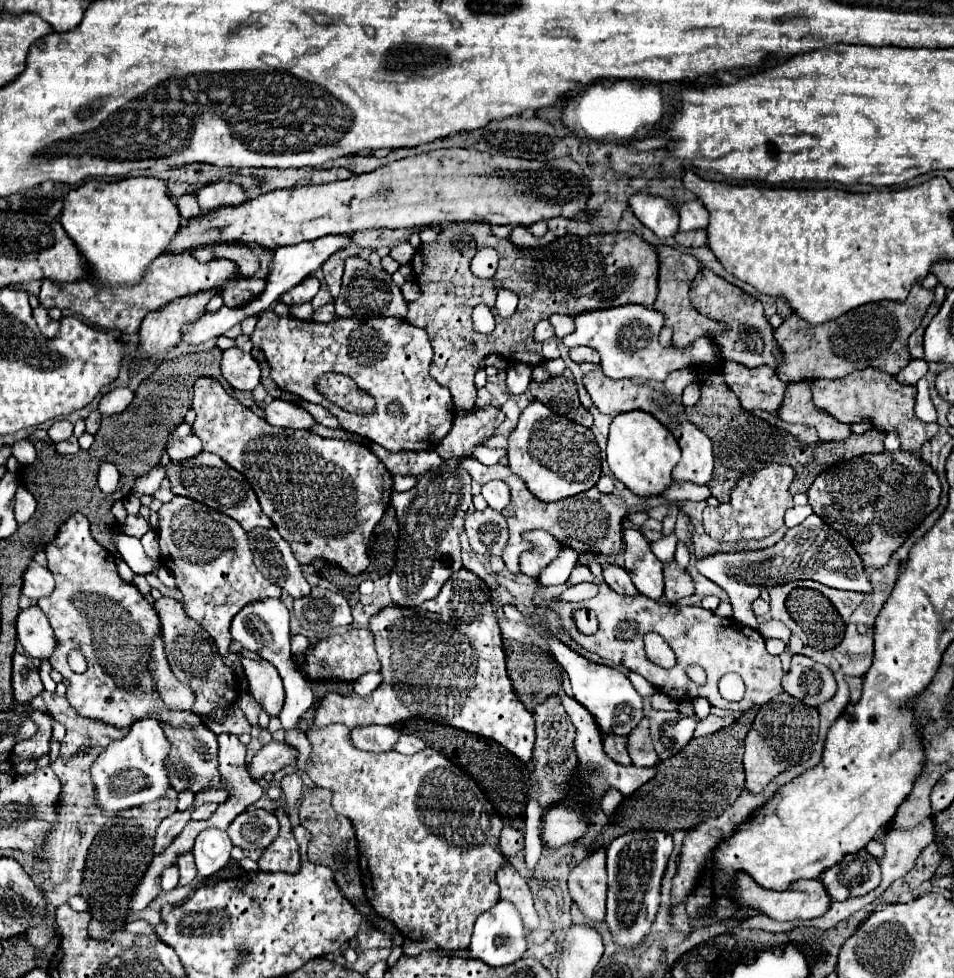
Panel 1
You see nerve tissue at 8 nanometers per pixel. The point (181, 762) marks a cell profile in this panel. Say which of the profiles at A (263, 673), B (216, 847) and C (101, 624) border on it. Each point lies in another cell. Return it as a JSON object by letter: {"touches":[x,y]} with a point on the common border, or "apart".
{"A":"apart","B":"apart","C":{"touches":[182,725]}}

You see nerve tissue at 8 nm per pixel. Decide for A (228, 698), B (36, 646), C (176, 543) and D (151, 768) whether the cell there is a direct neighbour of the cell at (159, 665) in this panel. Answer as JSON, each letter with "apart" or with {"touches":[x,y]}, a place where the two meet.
{"A":{"touches":[174,674]},"B":"apart","C":"apart","D":"apart"}

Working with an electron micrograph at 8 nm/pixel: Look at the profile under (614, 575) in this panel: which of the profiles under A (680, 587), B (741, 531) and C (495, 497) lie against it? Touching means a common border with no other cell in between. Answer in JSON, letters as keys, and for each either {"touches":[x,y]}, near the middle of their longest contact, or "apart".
{"A":"apart","B":"apart","C":"apart"}

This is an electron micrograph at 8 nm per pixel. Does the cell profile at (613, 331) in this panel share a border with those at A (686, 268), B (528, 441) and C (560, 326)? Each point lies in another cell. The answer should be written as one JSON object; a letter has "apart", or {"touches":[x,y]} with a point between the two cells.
{"A":{"touches":[693,343]},"B":"apart","C":{"touches":[573,327]}}

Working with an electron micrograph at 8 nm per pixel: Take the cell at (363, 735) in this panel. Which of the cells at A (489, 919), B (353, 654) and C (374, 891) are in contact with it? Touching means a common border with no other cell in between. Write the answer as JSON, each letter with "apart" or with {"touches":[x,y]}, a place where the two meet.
{"A":"apart","B":"apart","C":{"touches":[363,749]}}

